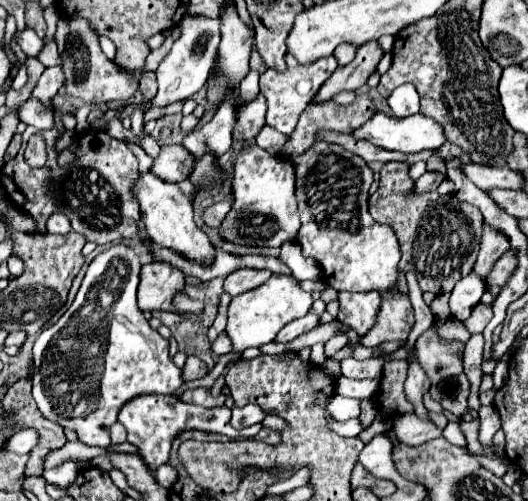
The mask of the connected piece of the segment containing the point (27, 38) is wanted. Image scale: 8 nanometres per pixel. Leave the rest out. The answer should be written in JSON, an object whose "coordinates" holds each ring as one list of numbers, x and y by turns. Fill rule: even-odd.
{"coordinates":[[26,28,24,32,18,34,18,44,26,52,26,56,32,56,32,58,36,58,44,48,44,40,40,40,32,28]]}

